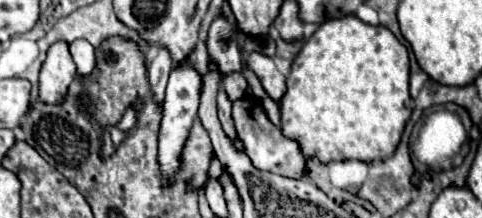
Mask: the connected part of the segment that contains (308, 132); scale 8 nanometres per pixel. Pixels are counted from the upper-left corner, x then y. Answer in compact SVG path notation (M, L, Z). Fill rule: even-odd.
M357 16L329 20L303 44L291 68L287 90L279 102L281 132L299 142L305 158L319 158L321 162L361 160L369 164L393 156L411 116L410 65L407 48L387 28L365 24Z

